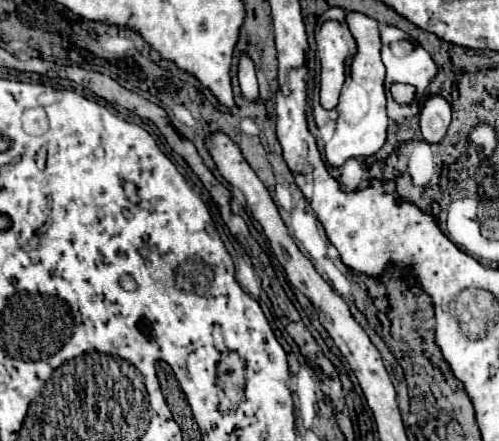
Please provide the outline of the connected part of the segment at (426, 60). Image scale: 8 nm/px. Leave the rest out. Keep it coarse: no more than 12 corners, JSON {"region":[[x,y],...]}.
{"region":[[392,25],[380,29],[386,87],[410,83],[418,97],[436,75],[428,51],[416,45],[404,57],[392,53]]}

